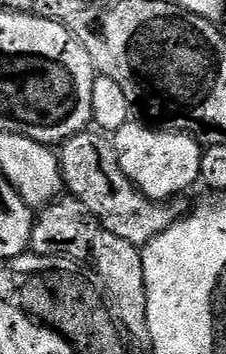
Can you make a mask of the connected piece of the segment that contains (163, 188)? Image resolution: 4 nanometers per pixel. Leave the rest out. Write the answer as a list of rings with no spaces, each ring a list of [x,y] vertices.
[[[129,122],[114,134],[116,157],[122,166],[122,174],[151,200],[171,201],[171,196],[184,192],[200,179],[200,154],[202,145],[193,136],[184,132],[166,132],[147,123]]]

